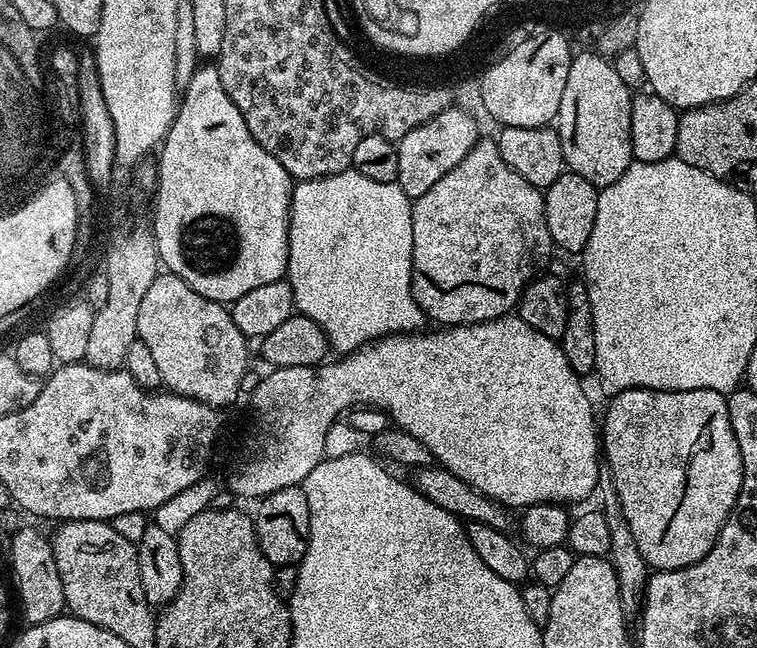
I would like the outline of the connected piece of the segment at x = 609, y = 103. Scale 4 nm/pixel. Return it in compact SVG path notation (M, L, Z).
M591 50L591 52L577 51L570 62L570 74L566 74L566 90L562 90L562 102L558 106L558 114L554 121L556 133L560 135L560 141L562 142L562 154L564 155L567 171L582 174L582 178L586 178L586 182L590 182L597 190L618 182L618 178L622 178L625 170L634 163L632 159L632 139L630 138L630 106L632 105L634 92L633 89L628 89L627 82L616 73L616 68L613 64L611 59L601 60L599 52L596 50Z

